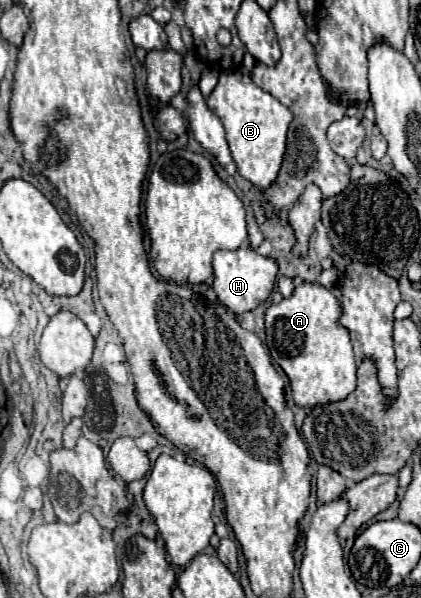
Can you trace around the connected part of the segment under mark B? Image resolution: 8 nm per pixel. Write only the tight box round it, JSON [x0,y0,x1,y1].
[206,72,292,188]

